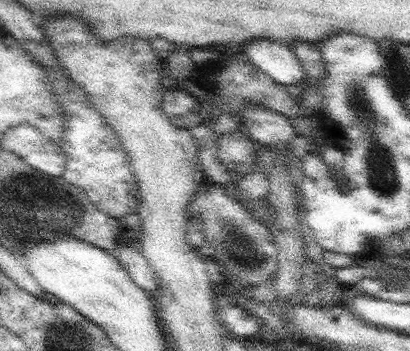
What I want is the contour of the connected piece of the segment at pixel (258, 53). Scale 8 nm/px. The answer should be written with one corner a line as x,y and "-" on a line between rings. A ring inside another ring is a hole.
261,37
245,43
243,50
253,64
279,84
296,85
309,79
297,52
287,43

